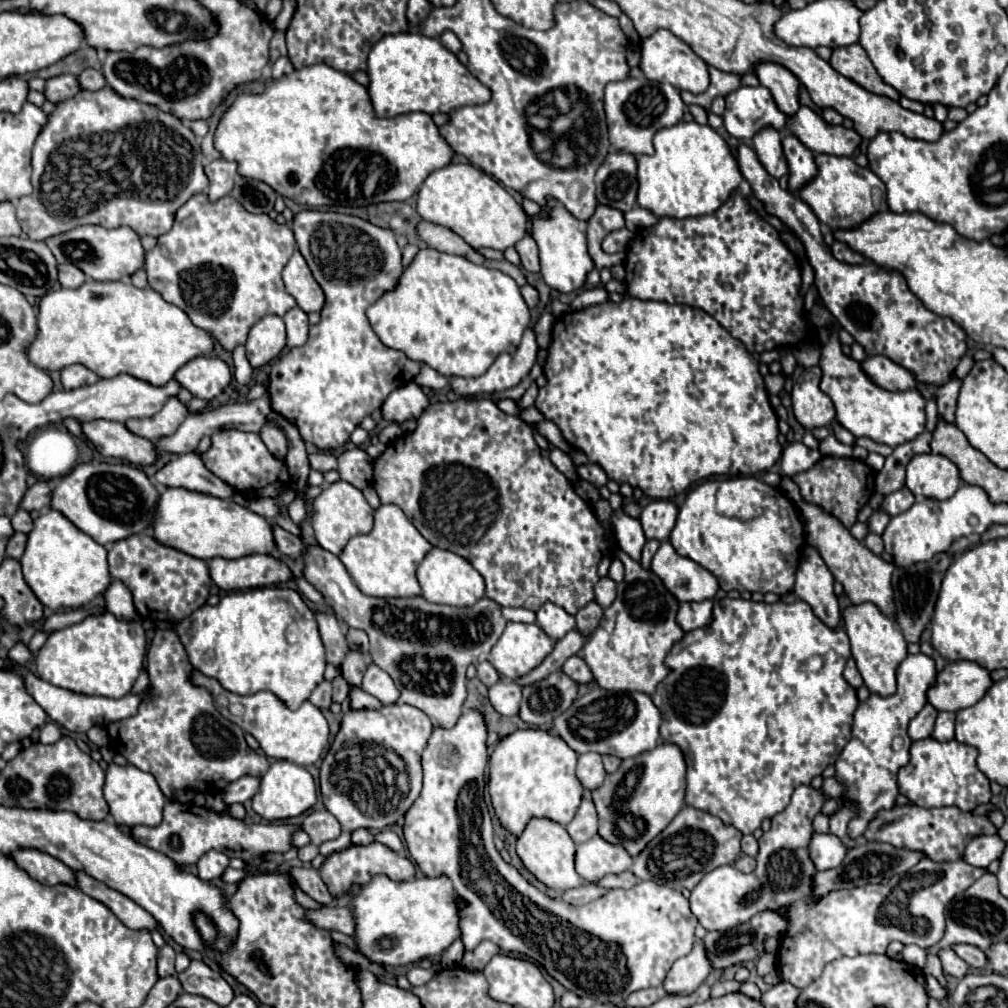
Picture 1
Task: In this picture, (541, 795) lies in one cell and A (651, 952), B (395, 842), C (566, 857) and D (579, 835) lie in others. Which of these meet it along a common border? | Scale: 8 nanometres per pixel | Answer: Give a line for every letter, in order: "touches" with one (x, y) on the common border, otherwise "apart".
A: touches (487, 763)
B: apart
C: touches (539, 817)
D: touches (576, 810)

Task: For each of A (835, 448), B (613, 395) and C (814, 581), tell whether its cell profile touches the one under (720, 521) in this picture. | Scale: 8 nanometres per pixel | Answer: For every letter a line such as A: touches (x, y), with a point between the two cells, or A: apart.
A: apart
B: touches (721, 477)
C: touches (795, 572)

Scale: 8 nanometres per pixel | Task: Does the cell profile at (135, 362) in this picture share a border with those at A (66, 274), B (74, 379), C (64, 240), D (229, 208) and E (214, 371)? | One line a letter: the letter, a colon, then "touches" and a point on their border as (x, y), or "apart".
A: touches (73, 287)
B: touches (84, 367)
C: touches (107, 280)
D: touches (182, 311)
E: touches (189, 361)

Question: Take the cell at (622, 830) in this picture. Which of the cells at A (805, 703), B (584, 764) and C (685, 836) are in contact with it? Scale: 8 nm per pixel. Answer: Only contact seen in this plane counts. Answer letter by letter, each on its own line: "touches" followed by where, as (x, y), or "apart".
A: touches (685, 766)
B: touches (601, 785)
C: touches (661, 831)

